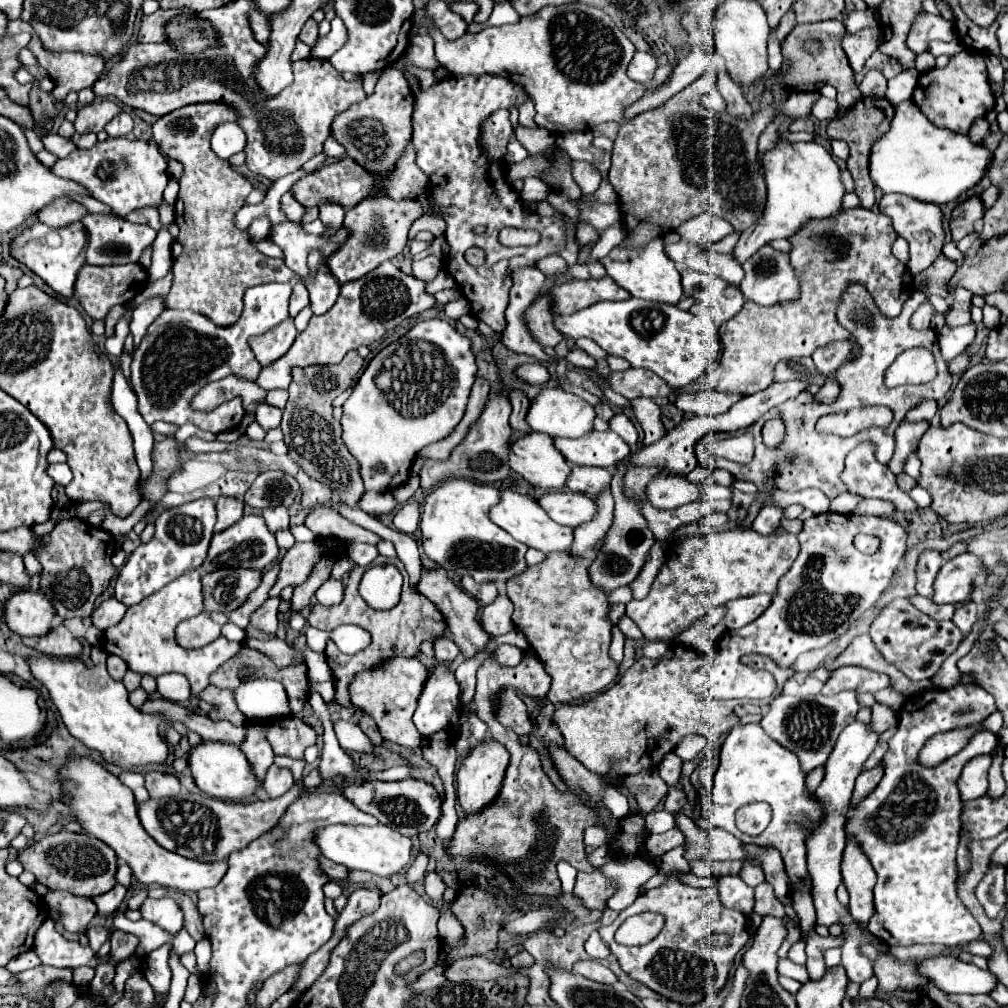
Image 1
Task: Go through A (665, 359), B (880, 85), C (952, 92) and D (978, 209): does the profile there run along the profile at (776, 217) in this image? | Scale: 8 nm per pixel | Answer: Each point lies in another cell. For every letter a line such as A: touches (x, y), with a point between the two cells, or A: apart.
A: apart
B: apart
C: apart
D: apart

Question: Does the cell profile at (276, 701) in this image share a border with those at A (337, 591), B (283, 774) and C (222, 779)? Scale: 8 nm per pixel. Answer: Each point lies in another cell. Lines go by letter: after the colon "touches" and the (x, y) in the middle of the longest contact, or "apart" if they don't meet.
A: apart
B: apart
C: apart

